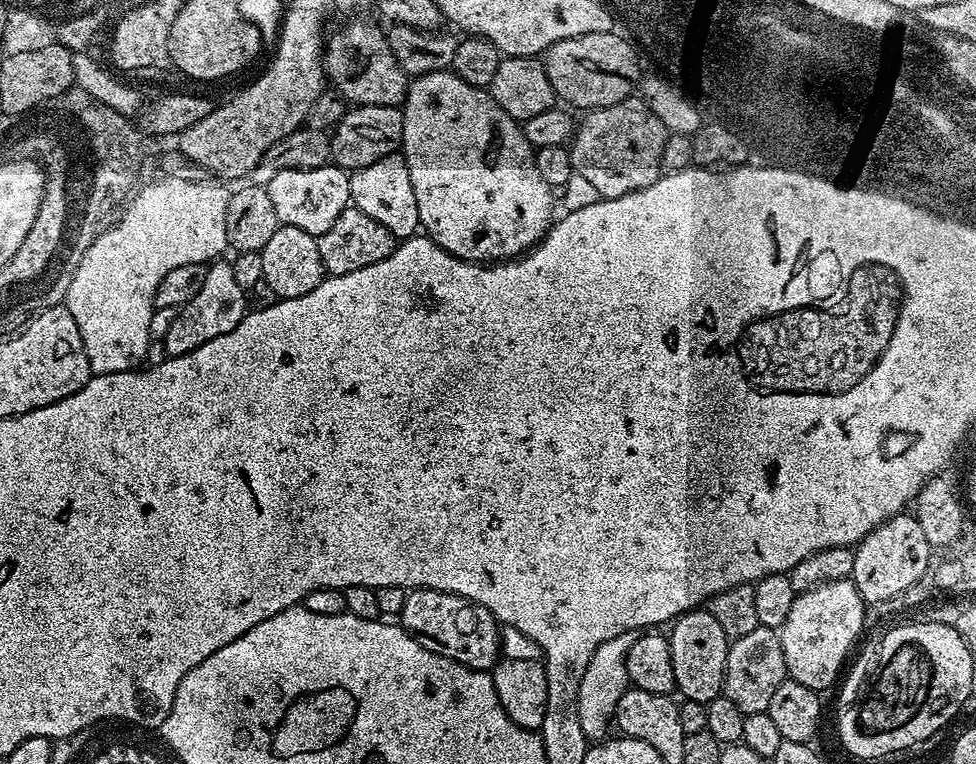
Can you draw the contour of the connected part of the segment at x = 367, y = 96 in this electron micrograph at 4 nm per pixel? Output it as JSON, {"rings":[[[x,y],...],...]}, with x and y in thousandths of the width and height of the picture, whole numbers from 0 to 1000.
{"rings":[[[361,26],[353,37],[348,37],[344,43],[337,46],[334,52],[334,99],[339,114],[358,137],[368,139],[400,139],[405,141],[413,137],[414,130],[418,127],[418,111],[420,101],[408,86],[408,76],[404,73],[404,65],[398,59],[398,48],[394,38],[380,31],[377,26]]]}

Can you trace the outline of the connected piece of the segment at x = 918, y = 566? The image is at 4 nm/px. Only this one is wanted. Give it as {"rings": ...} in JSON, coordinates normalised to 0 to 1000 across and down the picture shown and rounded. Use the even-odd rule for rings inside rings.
{"rings":[[[934,673],[913,675],[911,681],[901,686],[886,707],[882,707],[881,713],[887,715],[887,709],[891,709],[891,715],[895,715],[895,717],[891,717],[891,730],[883,730],[883,738],[879,738],[879,733],[875,733],[875,746],[871,758],[886,792],[889,793],[925,781],[931,770],[942,766],[957,733],[957,726],[955,728],[957,717],[949,707],[948,695]],[[900,699],[904,702],[902,707],[898,704]],[[895,704],[898,704],[898,715],[902,715],[902,717],[895,715]]]}

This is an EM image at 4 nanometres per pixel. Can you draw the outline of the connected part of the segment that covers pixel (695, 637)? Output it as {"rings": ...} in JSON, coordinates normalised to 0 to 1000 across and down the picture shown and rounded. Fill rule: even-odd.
{"rings":[[[710,798],[694,806],[684,832],[686,866],[691,866],[693,906],[700,915],[725,921],[733,911],[739,910],[742,898],[742,878],[746,860],[746,832],[736,819],[732,804],[724,798]]]}

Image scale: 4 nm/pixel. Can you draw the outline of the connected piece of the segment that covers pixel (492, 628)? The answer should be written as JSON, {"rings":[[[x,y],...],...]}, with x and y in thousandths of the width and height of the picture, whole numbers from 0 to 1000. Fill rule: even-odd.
{"rings":[[[444,770],[421,771],[415,779],[408,815],[423,832],[433,835],[436,851],[478,874],[503,876],[512,859],[513,818],[508,806],[502,804],[498,793],[487,791],[485,785],[464,775],[450,775]]]}

